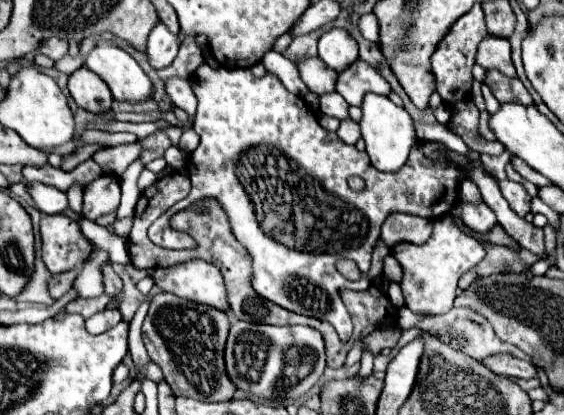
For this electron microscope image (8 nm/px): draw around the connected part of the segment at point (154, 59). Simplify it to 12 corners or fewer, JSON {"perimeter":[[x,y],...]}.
{"perimeter":[[158,23],[148,37],[150,67],[168,67],[178,53],[178,37]]}

